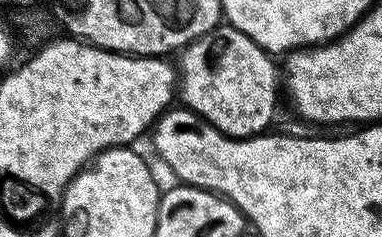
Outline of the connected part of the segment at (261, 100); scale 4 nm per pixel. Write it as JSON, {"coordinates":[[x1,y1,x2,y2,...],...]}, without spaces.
{"coordinates":[[228,26,211,29,206,36,200,36,180,49,181,68,179,64,179,100,189,111,201,116,211,126,215,126,225,136,248,138,266,131,265,128,273,120,273,107,279,96,279,68,273,65,274,57,247,34]]}

